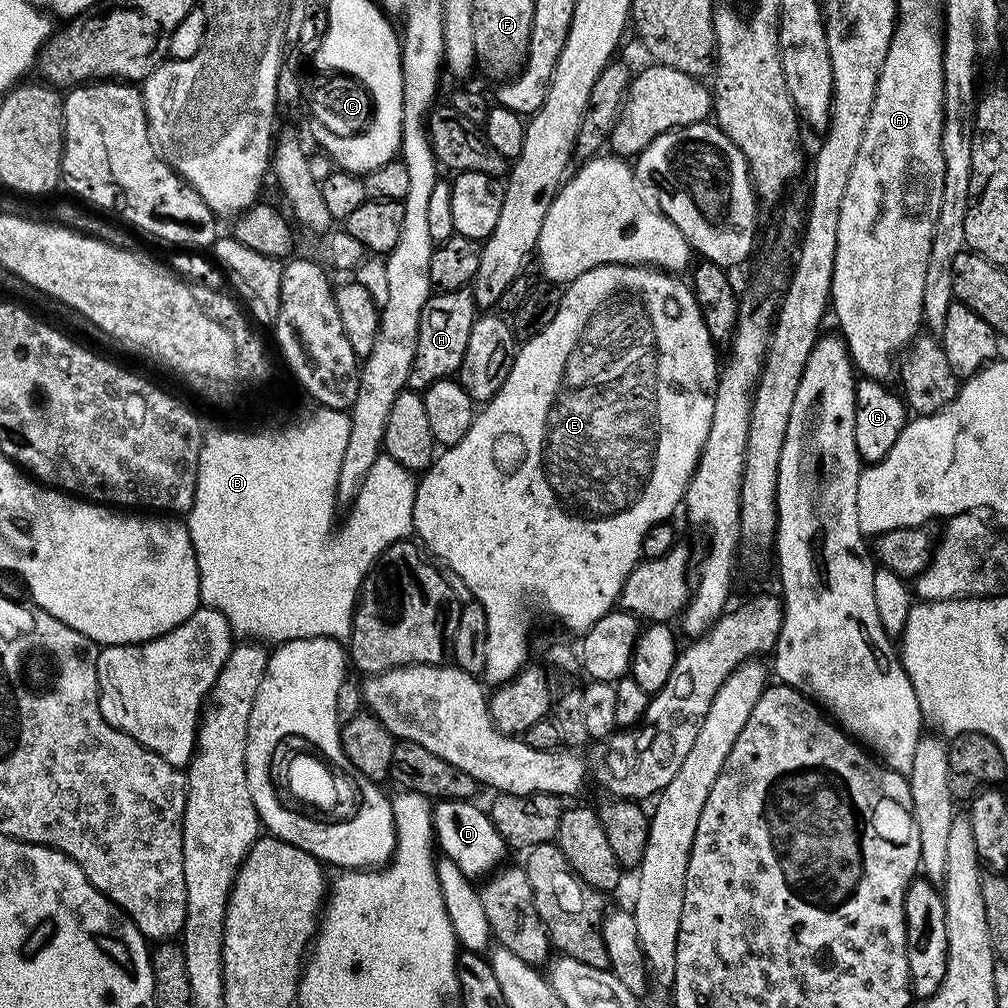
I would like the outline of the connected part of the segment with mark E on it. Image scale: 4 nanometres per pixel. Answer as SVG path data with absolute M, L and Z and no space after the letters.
M607 264L606 266L598 266L597 268L586 270L586 274L582 274L577 280L571 281L571 283L564 288L562 306L558 310L558 314L554 314L554 322L550 322L550 326L546 326L546 330L542 330L537 336L527 337L527 339L519 345L516 357L514 358L514 366L510 370L510 374L506 374L506 382L502 382L502 390L498 390L498 394L494 394L494 398L487 401L487 403L481 407L484 408L481 412L479 409L479 411L473 415L470 430L466 430L466 438L462 438L462 442L445 447L443 451L433 459L427 472L419 477L416 485L416 497L414 498L414 518L412 519L415 535L417 537L420 535L421 541L419 540L419 543L423 545L447 571L458 574L458 578L462 578L462 582L466 582L467 589L470 590L472 599L480 603L482 610L486 610L486 658L484 659L484 671L482 676L489 685L491 685L490 683L492 683L492 686L505 684L507 680L515 678L515 676L519 674L521 668L529 663L528 631L532 628L532 612L528 607L530 607L535 600L537 600L554 619L561 620L570 631L576 632L576 634L583 634L586 630L590 630L590 626L594 626L594 622L598 622L598 618L602 618L606 613L613 611L613 609L617 607L622 586L626 582L626 578L630 578L630 570L634 570L634 566L640 563L642 559L643 538L645 538L647 531L650 530L651 527L654 527L655 524L671 521L673 519L672 515L678 512L678 509L684 503L684 491L688 488L688 483L694 474L698 458L702 454L702 446L710 434L710 422L717 419L718 416L717 412L714 410L716 385L718 383L718 363L716 364L716 352L718 352L718 348L717 345L712 342L710 330L706 330L706 322L698 310L698 302L694 298L691 287L689 287L685 281L683 284L680 279L681 277L679 275L643 264Z

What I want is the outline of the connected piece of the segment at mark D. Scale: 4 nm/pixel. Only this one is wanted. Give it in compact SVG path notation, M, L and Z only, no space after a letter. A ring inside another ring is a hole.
M471 799L439 801L432 809L432 830L439 851L441 848L444 851L441 853L447 860L454 862L464 876L484 878L505 863L504 855L509 855L510 849L494 826L491 815L472 803L476 802Z

